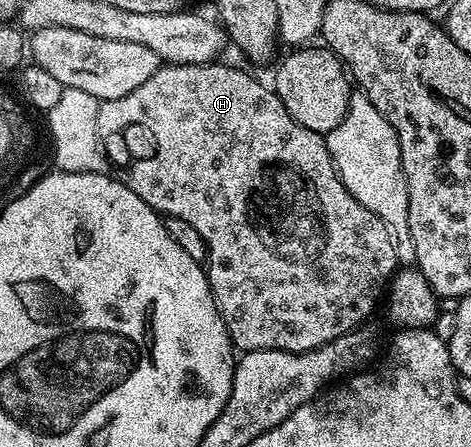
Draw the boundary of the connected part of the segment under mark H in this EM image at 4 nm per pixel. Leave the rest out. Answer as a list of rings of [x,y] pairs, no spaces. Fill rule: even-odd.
[[[163,64],[163,65],[161,65],[161,67],[160,67],[160,68],[159,68],[159,69],[158,69],[158,70],[157,70],[157,71],[156,71],[156,72],[155,72],[155,76],[151,76],[151,80],[146,80],[146,81],[145,81],[145,82],[144,82],[144,84],[139,84],[139,88],[135,88],[135,92],[127,92],[127,96],[119,96],[119,100],[107,100],[107,101],[106,101],[106,102],[101,102],[101,103],[100,103],[100,105],[98,105],[98,107],[97,107],[97,114],[96,114],[96,128],[97,128],[97,135],[98,135],[98,136],[99,136],[99,140],[100,140],[100,141],[101,141],[101,149],[102,149],[102,150],[104,150],[104,151],[105,151],[105,156],[106,156],[106,159],[108,159],[108,161],[109,161],[109,162],[110,162],[110,163],[112,163],[112,165],[113,165],[113,162],[114,162],[114,164],[115,164],[115,165],[117,165],[117,166],[118,166],[118,168],[119,168],[119,169],[121,169],[121,170],[122,170],[122,172],[121,172],[121,171],[120,171],[120,173],[121,173],[121,174],[122,174],[122,175],[123,175],[123,181],[124,181],[124,183],[125,183],[125,185],[126,185],[126,186],[129,186],[129,187],[130,187],[130,188],[132,188],[132,189],[133,189],[133,191],[134,191],[134,192],[135,192],[135,196],[139,196],[139,197],[140,197],[140,198],[142,198],[142,199],[143,199],[143,200],[144,200],[144,202],[146,202],[146,204],[147,204],[147,205],[148,205],[148,206],[150,206],[150,208],[151,208],[151,209],[152,209],[152,210],[155,210],[155,211],[158,211],[158,212],[160,212],[160,213],[161,213],[161,214],[162,214],[162,215],[165,215],[165,216],[168,216],[168,217],[170,217],[170,218],[178,218],[178,219],[179,219],[179,220],[187,220],[187,224],[191,224],[191,225],[192,225],[192,226],[194,226],[194,228],[196,228],[196,230],[197,230],[197,231],[199,231],[199,232],[200,232],[200,234],[201,234],[201,235],[202,235],[202,236],[203,236],[203,240],[204,240],[204,241],[205,241],[205,249],[206,249],[206,251],[207,251],[207,273],[208,273],[208,276],[209,276],[209,287],[210,287],[210,288],[211,288],[211,292],[212,292],[212,293],[213,293],[213,299],[214,299],[214,300],[215,300],[215,304],[216,304],[216,305],[217,305],[217,311],[218,311],[218,312],[220,312],[220,313],[221,313],[221,315],[222,315],[222,316],[223,316],[223,320],[224,320],[224,321],[225,321],[225,326],[226,326],[226,328],[227,328],[227,329],[228,329],[228,330],[229,330],[229,339],[230,339],[230,340],[232,340],[232,342],[233,342],[233,345],[234,345],[234,347],[236,347],[236,349],[237,349],[237,350],[238,350],[238,351],[241,351],[241,352],[244,352],[244,351],[247,351],[247,350],[286,350],[286,351],[287,351],[287,352],[291,352],[291,353],[292,353],[292,354],[302,354],[302,353],[303,353],[303,352],[307,352],[307,351],[308,351],[308,350],[317,350],[317,349],[319,349],[319,348],[320,348],[320,347],[321,347],[321,346],[322,346],[322,345],[323,345],[323,344],[327,344],[327,343],[328,343],[328,342],[330,342],[330,341],[331,341],[331,340],[335,340],[335,339],[336,339],[336,338],[338,338],[338,337],[339,337],[339,336],[343,336],[343,335],[344,335],[344,334],[351,334],[351,333],[353,333],[353,331],[354,331],[354,330],[356,330],[356,329],[358,329],[358,328],[361,328],[361,327],[364,327],[364,326],[365,326],[365,325],[366,325],[366,324],[365,324],[365,323],[364,323],[364,322],[365,322],[365,321],[367,321],[367,320],[368,320],[368,318],[369,318],[369,317],[371,317],[371,316],[372,316],[372,314],[373,314],[373,309],[375,309],[375,308],[376,308],[376,306],[377,306],[377,301],[379,301],[379,300],[380,300],[380,298],[381,298],[381,301],[382,301],[382,298],[383,298],[383,291],[384,291],[384,290],[385,290],[385,289],[386,289],[386,286],[387,286],[387,283],[388,283],[388,282],[389,282],[389,281],[390,281],[390,279],[392,279],[392,277],[393,277],[393,275],[394,275],[394,273],[395,273],[395,271],[396,271],[396,270],[397,270],[397,269],[398,269],[398,266],[399,266],[399,255],[398,255],[398,252],[397,252],[397,244],[396,244],[396,242],[394,242],[394,240],[393,240],[393,236],[392,236],[392,234],[390,234],[390,233],[389,233],[389,228],[388,228],[388,227],[387,227],[387,226],[385,226],[385,225],[384,225],[384,224],[383,224],[383,220],[379,220],[379,216],[375,216],[375,215],[374,215],[374,214],[372,214],[372,212],[370,212],[370,211],[369,211],[369,210],[368,210],[368,209],[367,209],[367,208],[363,208],[363,204],[359,204],[359,200],[355,200],[355,196],[351,196],[351,192],[347,192],[347,188],[346,188],[346,187],[345,187],[345,186],[344,186],[344,185],[343,185],[343,183],[341,183],[341,177],[340,177],[340,176],[338,176],[338,175],[337,175],[337,171],[336,171],[336,170],[334,170],[334,168],[333,168],[333,162],[332,162],[332,160],[330,160],[330,159],[329,159],[329,150],[328,150],[328,148],[326,148],[326,146],[325,146],[325,147],[323,147],[323,148],[322,148],[322,149],[318,149],[318,148],[317,148],[317,143],[318,143],[318,137],[319,137],[319,135],[317,135],[317,133],[316,133],[316,132],[314,132],[314,131],[313,131],[313,130],[312,130],[312,129],[311,129],[311,128],[303,128],[303,127],[302,127],[302,126],[298,126],[298,125],[297,125],[297,122],[296,122],[296,120],[295,120],[295,119],[293,119],[293,117],[291,117],[291,115],[290,115],[290,114],[289,114],[289,113],[288,113],[288,112],[287,112],[287,108],[286,108],[286,107],[285,107],[285,105],[284,105],[284,104],[283,104],[283,100],[279,100],[279,96],[278,96],[278,95],[277,95],[277,92],[276,92],[276,90],[274,90],[274,89],[272,89],[272,88],[270,88],[270,87],[269,87],[269,86],[268,86],[268,85],[266,85],[266,83],[265,83],[265,86],[266,86],[266,87],[265,87],[265,86],[264,86],[264,84],[263,84],[263,83],[261,83],[261,82],[260,82],[260,80],[259,80],[259,79],[257,79],[257,78],[252,78],[252,76],[251,76],[251,75],[249,75],[249,74],[248,74],[248,72],[247,72],[247,71],[245,71],[245,70],[236,70],[236,68],[235,68],[235,67],[233,67],[233,66],[217,66],[217,65],[221,65],[221,64],[206,64],[206,65],[203,65],[203,66],[178,66],[178,65],[176,65],[176,64]],[[317,154],[321,154],[321,166],[315,166],[315,155],[317,155]],[[301,173],[302,173],[302,174],[303,174],[303,175],[304,175],[304,176],[305,176],[305,177],[306,177],[306,178],[307,178],[307,180],[308,180],[308,182],[305,182],[305,183],[301,183]],[[241,212],[243,212],[243,213],[245,213],[245,214],[247,214],[247,213],[249,213],[249,212],[250,212],[250,214],[249,214],[249,218],[250,218],[250,220],[251,220],[251,221],[253,221],[253,222],[254,222],[254,223],[253,223],[253,224],[252,224],[252,226],[251,226],[251,230],[229,230],[229,226],[228,226],[228,224],[227,224],[227,223],[225,223],[225,222],[221,222],[221,218],[233,218],[233,217],[235,217],[235,216],[236,216],[236,214],[239,214],[239,213],[241,213]],[[315,250],[319,250],[319,252],[321,252],[321,254],[325,254],[325,256],[323,256],[323,262],[325,262],[325,264],[323,264],[323,270],[321,270],[321,272],[319,272],[319,274],[315,274],[315,272],[313,272],[313,270],[305,270],[305,268],[299,268],[299,272],[297,272],[297,256],[295,256],[295,254],[293,254],[293,252],[311,252],[311,254],[313,254],[313,252],[315,252]]]

